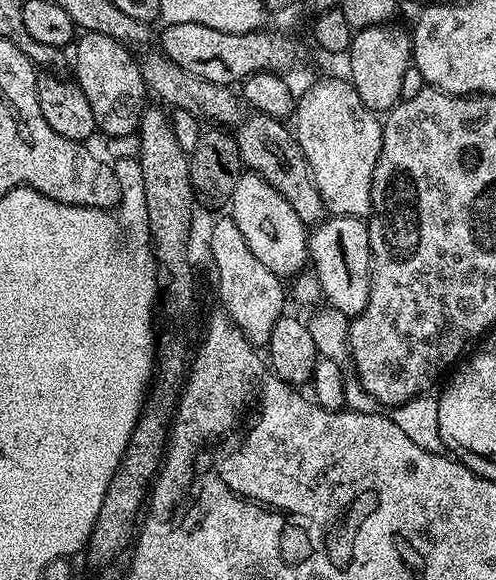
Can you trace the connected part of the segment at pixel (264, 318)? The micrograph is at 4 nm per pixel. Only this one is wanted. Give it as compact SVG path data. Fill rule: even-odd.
M225 214L222 220L214 222L209 232L209 248L213 251L213 264L217 267L217 280L221 283L220 307L254 346L268 345L275 322L286 311L287 288L281 285L284 284L282 277L271 274L271 270L267 270L267 266L251 254L251 246L247 246L232 215Z

